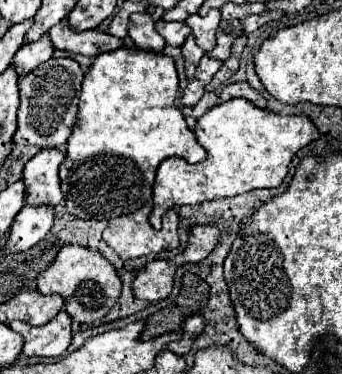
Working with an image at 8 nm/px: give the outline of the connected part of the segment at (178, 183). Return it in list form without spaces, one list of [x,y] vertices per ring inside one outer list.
[[[236,97],[222,105],[214,105],[198,117],[194,135],[206,149],[204,161],[190,165],[180,157],[168,157],[156,169],[156,181],[152,187],[154,207],[148,217],[154,229],[160,229],[162,213],[168,209],[232,197],[258,187],[278,187],[284,181],[288,163],[296,151],[318,139],[318,129],[304,115],[282,117]]]

